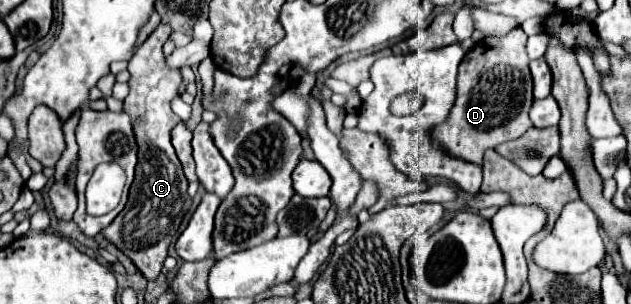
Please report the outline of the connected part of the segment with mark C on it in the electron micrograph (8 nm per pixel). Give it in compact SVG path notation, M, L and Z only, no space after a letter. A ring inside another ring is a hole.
M159 25L129 59L129 95L123 101L123 111L133 119L133 133L139 149L137 167L123 211L103 231L103 235L117 249L133 259L145 279L157 279L161 273L169 243L177 235L181 219L191 207L191 197L187 195L187 179L171 145L171 129L181 121L171 111L171 99L179 95L177 89L181 85L181 73L169 71L165 67L163 43L169 39L169 35L169 25Z

